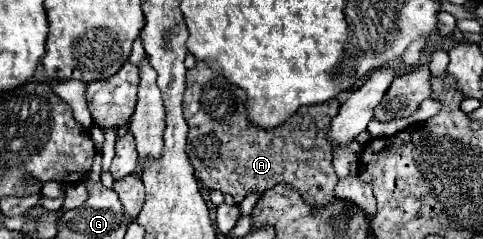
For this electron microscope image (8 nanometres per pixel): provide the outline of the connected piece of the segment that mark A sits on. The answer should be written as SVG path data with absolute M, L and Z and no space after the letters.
M204 62L188 70L184 92L184 118L190 128L186 152L194 166L196 180L208 190L230 194L236 204L248 194L262 194L276 184L292 186L312 208L330 204L338 178L332 168L332 148L326 140L326 132L340 104L332 100L304 106L282 126L260 130L248 122L244 98L246 94L238 86L212 72Z

